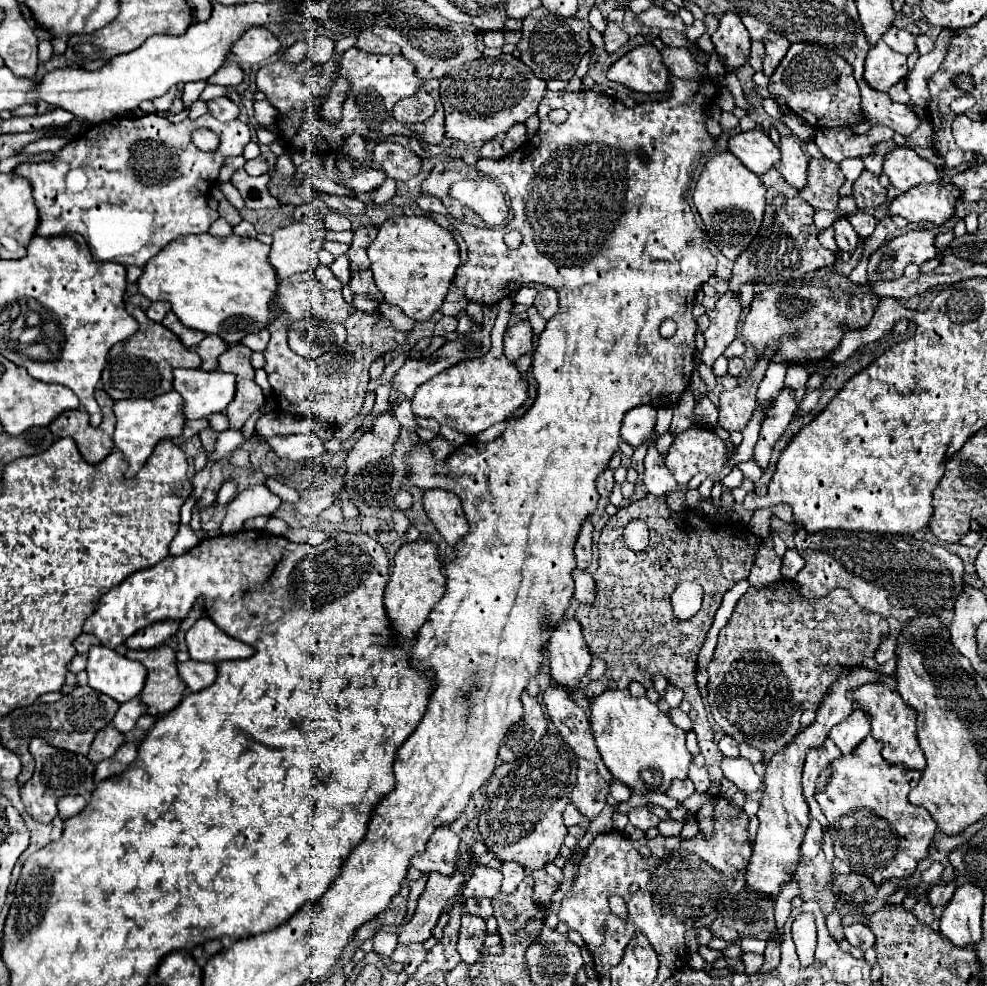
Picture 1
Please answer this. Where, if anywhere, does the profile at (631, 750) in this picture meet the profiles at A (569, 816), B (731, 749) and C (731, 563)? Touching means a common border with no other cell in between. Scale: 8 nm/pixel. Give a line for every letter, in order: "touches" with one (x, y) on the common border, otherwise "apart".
A: apart
B: apart
C: touches (606, 690)

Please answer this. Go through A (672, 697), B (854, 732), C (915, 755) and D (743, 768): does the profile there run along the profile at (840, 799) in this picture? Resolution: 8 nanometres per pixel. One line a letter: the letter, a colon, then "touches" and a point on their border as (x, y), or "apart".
A: apart
B: touches (856, 746)
C: touches (888, 761)
D: apart

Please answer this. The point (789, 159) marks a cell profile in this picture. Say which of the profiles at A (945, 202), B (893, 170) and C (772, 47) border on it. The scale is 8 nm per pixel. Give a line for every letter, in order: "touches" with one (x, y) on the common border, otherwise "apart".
A: apart
B: apart
C: apart

